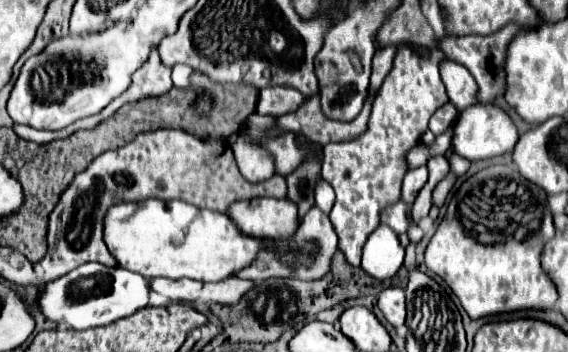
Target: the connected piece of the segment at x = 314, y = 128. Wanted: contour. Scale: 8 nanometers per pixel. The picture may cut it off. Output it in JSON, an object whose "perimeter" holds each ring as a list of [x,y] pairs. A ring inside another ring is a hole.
{"perimeter":[[[312,94],[306,98],[306,102],[290,112],[278,118],[278,130],[292,130],[296,134],[306,136],[312,142],[318,142],[322,146],[326,146],[328,142],[336,142],[336,140],[352,140],[358,138],[358,134],[362,134],[366,130],[368,118],[370,118],[370,110],[372,110],[372,100],[370,96],[366,96],[364,108],[358,114],[356,120],[352,122],[330,122],[326,120],[322,110],[320,110],[320,100],[318,94]]]}

